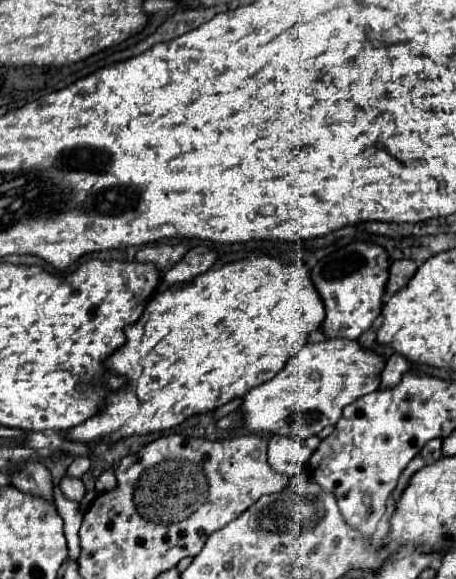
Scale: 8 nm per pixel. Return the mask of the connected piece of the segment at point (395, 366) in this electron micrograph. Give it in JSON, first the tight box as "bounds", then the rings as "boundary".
{"bounds":[380,354,410,388],"boundary":[[[392,354],[386,362],[386,368],[382,372],[382,384],[380,388],[392,388],[400,382],[400,378],[404,376],[404,372],[408,372],[410,364],[402,354]]]}

